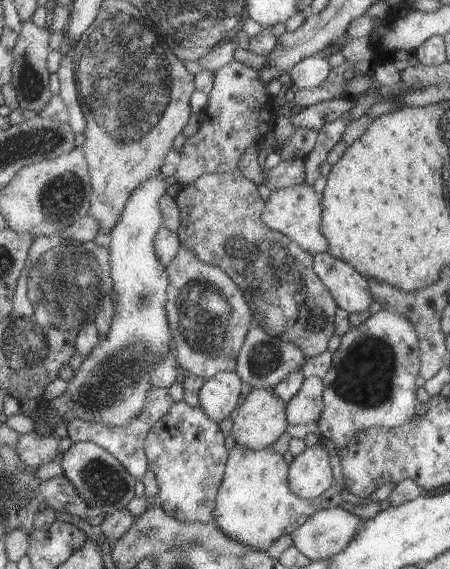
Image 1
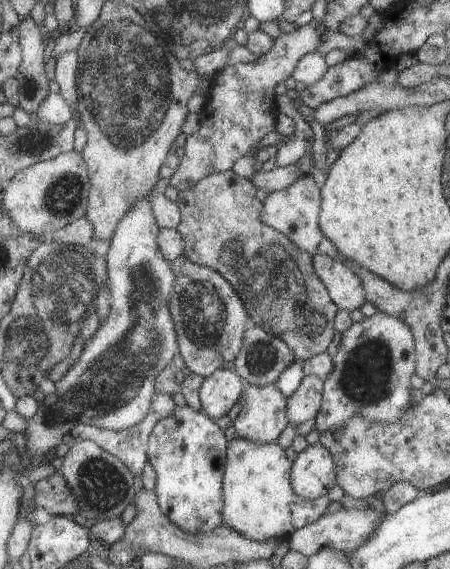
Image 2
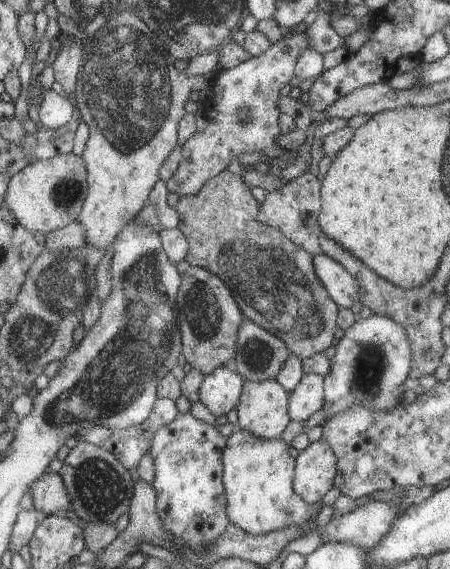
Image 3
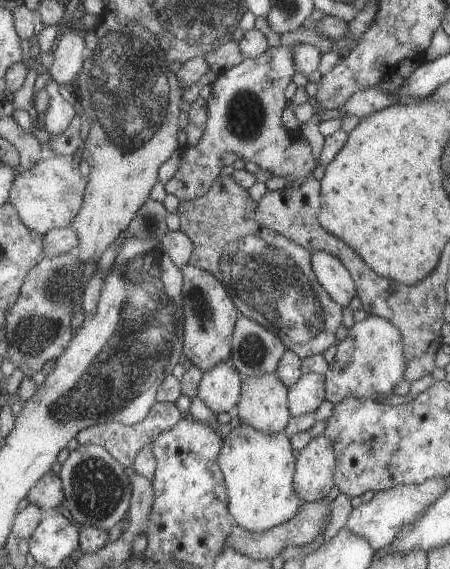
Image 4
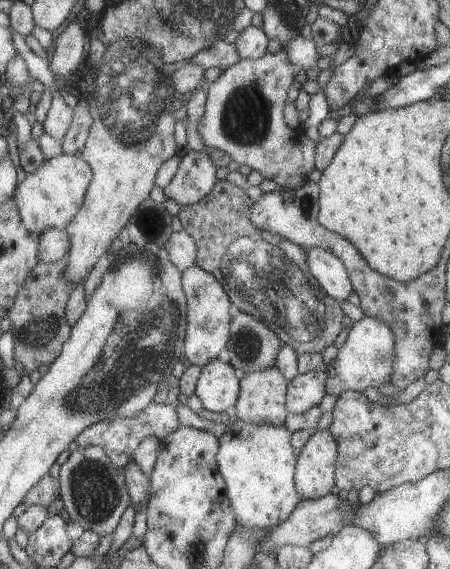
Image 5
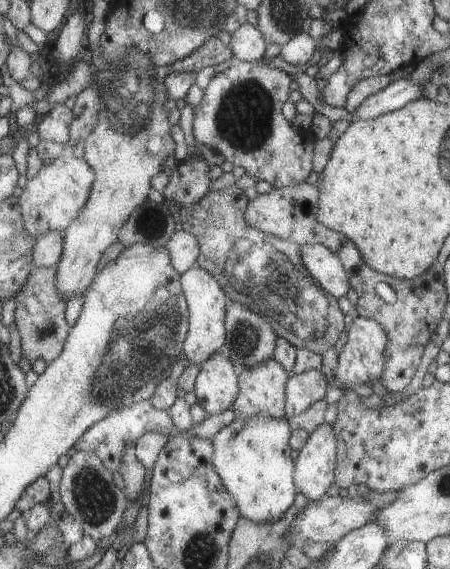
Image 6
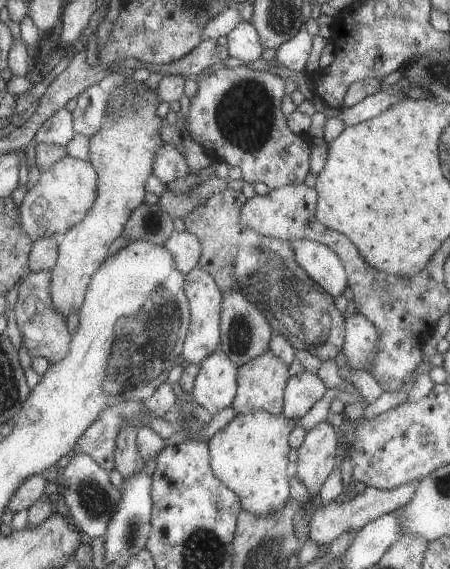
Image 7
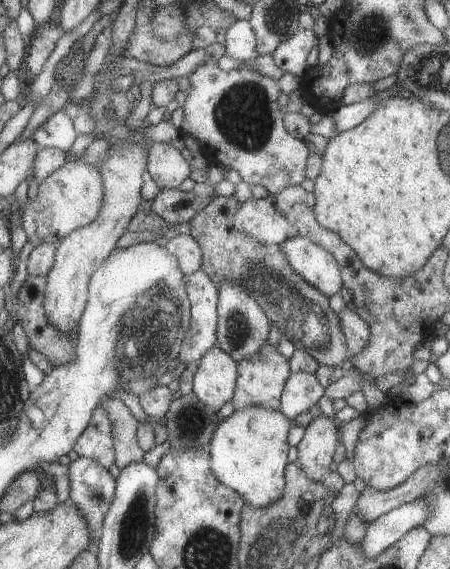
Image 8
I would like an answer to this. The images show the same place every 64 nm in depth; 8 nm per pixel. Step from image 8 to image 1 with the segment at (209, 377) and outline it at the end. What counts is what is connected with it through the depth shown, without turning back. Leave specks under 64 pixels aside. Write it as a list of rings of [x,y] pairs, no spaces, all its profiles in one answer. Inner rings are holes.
[[[221,371],[198,390],[199,407],[218,423],[241,402],[241,379],[235,371]]]

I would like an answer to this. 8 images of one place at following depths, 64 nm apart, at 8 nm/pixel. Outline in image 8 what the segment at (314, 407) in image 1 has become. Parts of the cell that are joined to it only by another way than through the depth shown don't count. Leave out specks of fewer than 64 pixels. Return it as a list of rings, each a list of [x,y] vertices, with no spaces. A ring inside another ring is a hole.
[[[291,373],[280,397],[280,412],[288,419],[295,419],[314,406],[324,395],[324,389],[314,374]]]

